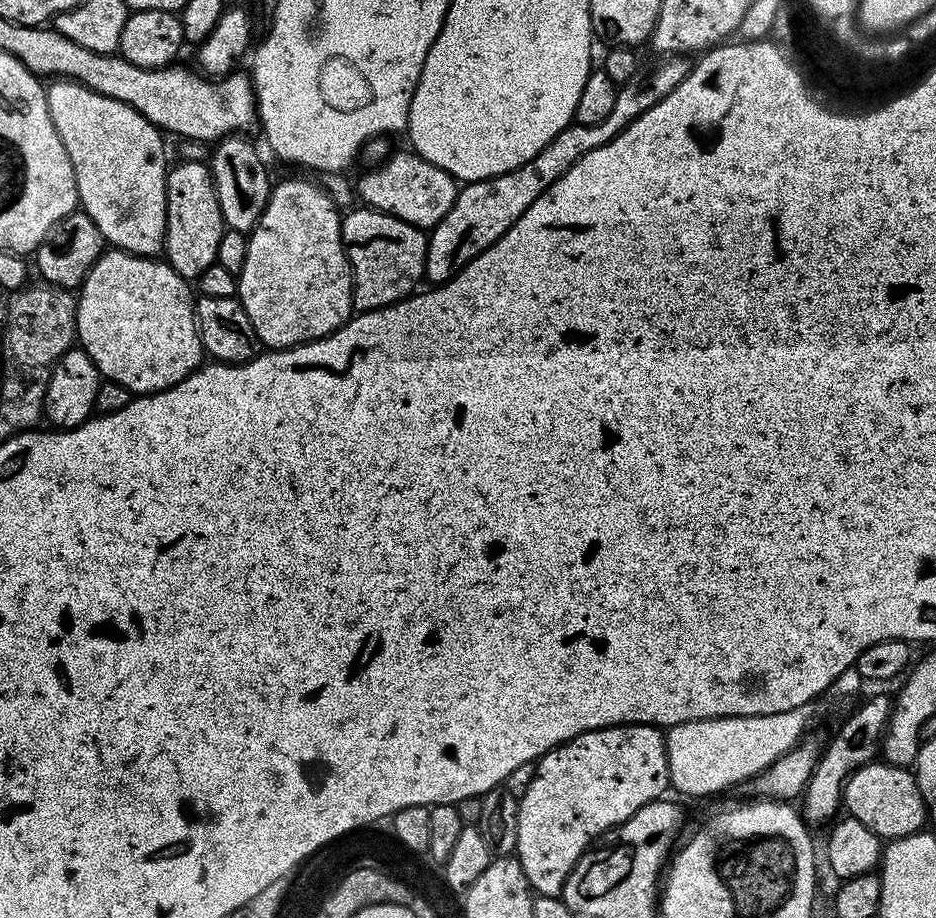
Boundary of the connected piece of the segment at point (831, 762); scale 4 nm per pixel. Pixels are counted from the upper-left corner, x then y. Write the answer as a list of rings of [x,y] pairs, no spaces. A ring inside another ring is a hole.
[[[872,696],[865,704],[860,704],[848,717],[844,720],[844,725],[837,730],[832,736],[832,741],[827,745],[823,745],[820,760],[816,763],[816,769],[812,772],[812,777],[808,783],[808,787],[804,790],[802,797],[802,815],[809,825],[815,826],[815,824],[827,825],[829,821],[837,815],[836,811],[841,811],[842,801],[844,799],[844,783],[848,780],[848,777],[856,771],[862,764],[873,763],[877,759],[878,753],[882,748],[882,741],[884,738],[884,731],[888,729],[888,719],[892,716],[893,701],[888,700],[884,696]]]

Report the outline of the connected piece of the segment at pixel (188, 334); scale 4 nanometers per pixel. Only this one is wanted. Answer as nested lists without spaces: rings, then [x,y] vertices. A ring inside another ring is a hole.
[[[119,250],[105,251],[80,285],[76,301],[79,347],[90,354],[103,379],[118,382],[133,394],[151,394],[182,382],[201,367],[200,356],[205,351],[196,328],[194,292],[188,288],[191,288],[189,281],[183,280],[167,262]]]

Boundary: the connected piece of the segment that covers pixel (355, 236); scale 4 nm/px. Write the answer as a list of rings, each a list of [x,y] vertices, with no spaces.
[[[360,206],[357,212],[349,211],[341,219],[340,233],[348,253],[348,262],[352,265],[352,306],[357,313],[372,312],[376,308],[385,308],[397,304],[417,291],[419,280],[425,279],[424,263],[428,249],[428,236],[423,231],[398,218],[389,212],[378,212],[374,208]]]

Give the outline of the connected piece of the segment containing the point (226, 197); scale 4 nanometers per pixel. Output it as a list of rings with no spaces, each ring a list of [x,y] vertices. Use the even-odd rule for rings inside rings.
[[[243,135],[229,136],[213,148],[216,149],[212,152],[210,167],[225,229],[233,228],[245,234],[251,233],[266,210],[274,180],[268,177],[268,168],[264,165],[259,150]]]

